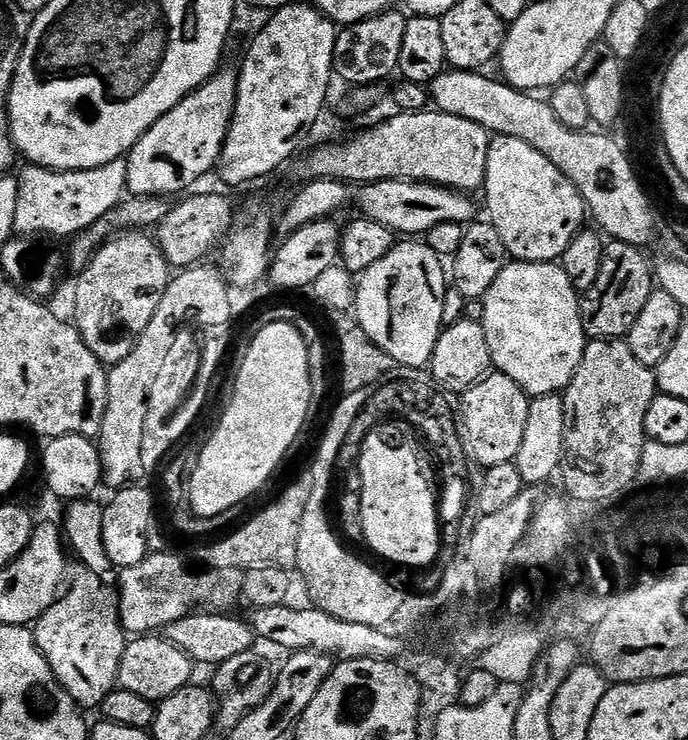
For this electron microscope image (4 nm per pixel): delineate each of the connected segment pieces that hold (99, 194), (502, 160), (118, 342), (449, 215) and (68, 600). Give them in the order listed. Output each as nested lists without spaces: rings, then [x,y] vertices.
[[[125,157],[88,171],[56,172],[29,164],[24,168],[17,179],[19,192],[13,228],[20,236],[56,234],[71,238],[102,220],[123,201],[127,191],[129,166]]]
[[[492,136],[490,154],[486,158],[486,178],[482,189],[484,204],[488,207],[487,219],[498,230],[498,235],[502,237],[502,242],[506,246],[509,257],[513,261],[525,264],[550,264],[559,261],[560,256],[570,246],[572,239],[577,236],[585,227],[586,209],[582,194],[546,158],[546,154],[538,154],[534,146],[526,146],[522,138],[513,136]]]
[[[124,230],[113,235],[101,248],[96,249],[90,263],[77,276],[80,277],[76,280],[74,323],[80,336],[86,342],[86,346],[90,346],[90,350],[100,359],[101,364],[111,366],[122,362],[122,358],[126,358],[130,350],[134,350],[142,330],[150,326],[150,318],[154,317],[154,312],[166,293],[170,281],[168,259],[147,231]]]
[[[383,180],[363,185],[357,189],[358,204],[367,219],[380,222],[392,232],[404,238],[420,238],[442,222],[454,222],[465,226],[477,219],[476,204],[471,195],[454,188],[442,188],[439,184],[425,184],[415,180]]]
[[[80,570],[77,576],[75,573],[74,579],[56,604],[50,606],[50,610],[46,610],[46,614],[42,614],[36,621],[34,635],[36,644],[42,650],[46,662],[50,662],[50,670],[54,670],[60,685],[67,690],[70,698],[74,698],[74,702],[79,704],[81,709],[99,709],[107,696],[116,691],[126,633],[120,622],[117,593],[105,584],[102,578],[98,578],[98,574],[87,570]]]

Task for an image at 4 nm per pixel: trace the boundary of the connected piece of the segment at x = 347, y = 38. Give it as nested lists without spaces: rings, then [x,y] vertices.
[[[389,10],[372,16],[370,19],[363,20],[360,23],[347,25],[338,33],[335,42],[335,58],[333,60],[333,73],[352,84],[355,87],[367,87],[378,83],[384,79],[391,71],[394,72],[400,63],[402,50],[403,35],[406,34],[406,26],[408,25],[407,15],[397,10]]]

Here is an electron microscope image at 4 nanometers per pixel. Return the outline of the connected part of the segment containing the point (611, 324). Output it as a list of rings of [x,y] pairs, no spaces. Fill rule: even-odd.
[[[609,239],[604,245],[602,254],[602,266],[598,270],[598,279],[590,290],[586,290],[580,296],[580,317],[584,334],[588,340],[619,340],[627,337],[630,326],[634,326],[634,321],[638,319],[638,314],[646,306],[646,298],[654,291],[654,268],[644,257],[645,253],[636,248],[633,244],[627,244],[621,240]]]

